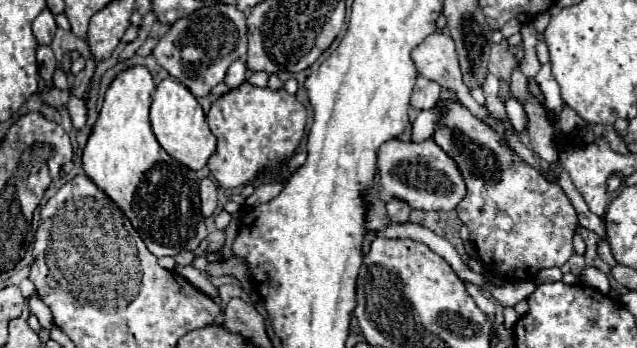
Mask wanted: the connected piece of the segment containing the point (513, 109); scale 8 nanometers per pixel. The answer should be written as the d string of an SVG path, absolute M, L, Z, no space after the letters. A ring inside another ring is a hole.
M507 99L507 101L505 101L505 109L507 109L507 117L511 119L513 127L521 133L521 131L525 129L525 125L527 125L523 105L521 105L517 99Z

